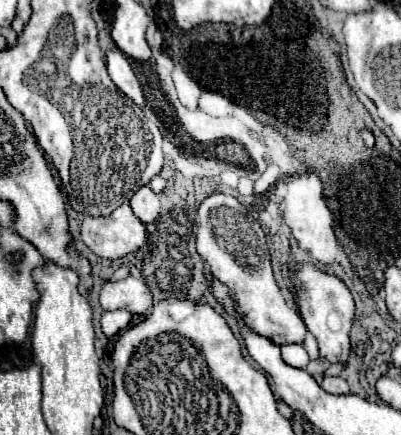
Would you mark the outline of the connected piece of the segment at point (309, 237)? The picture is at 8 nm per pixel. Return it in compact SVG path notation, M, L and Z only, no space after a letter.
M314 171L300 173L288 179L288 193L284 197L282 215L284 215L284 223L290 227L290 233L298 241L300 249L304 249L318 263L324 263L324 265L334 263L338 253L338 241L332 229L334 219L326 207L326 201L322 195L322 183Z

